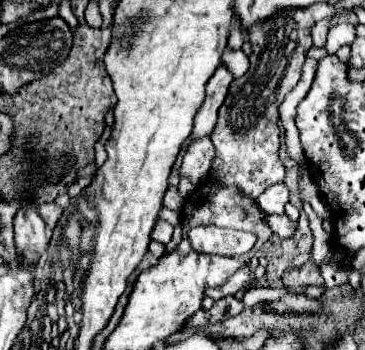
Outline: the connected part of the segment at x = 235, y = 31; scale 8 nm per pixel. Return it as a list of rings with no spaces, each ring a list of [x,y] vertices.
[[[234,18],[234,20],[232,20],[232,26],[230,26],[230,40],[228,40],[228,48],[238,50],[238,48],[242,48],[242,44],[244,44],[242,26],[238,26],[238,18]]]

